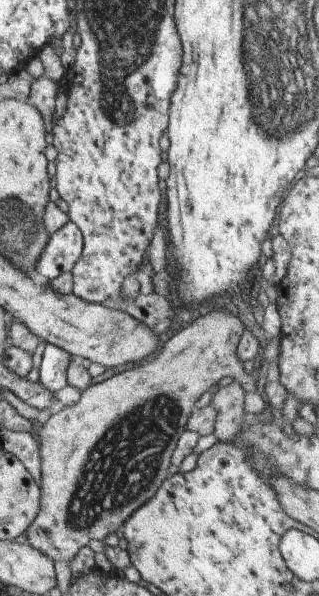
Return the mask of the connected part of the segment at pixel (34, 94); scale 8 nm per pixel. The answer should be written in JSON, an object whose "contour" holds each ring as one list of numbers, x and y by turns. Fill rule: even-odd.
{"contour":[[41,75,31,83,26,101,42,116,44,129,47,132,53,128,52,113,54,113,54,96,58,85,58,82]]}

